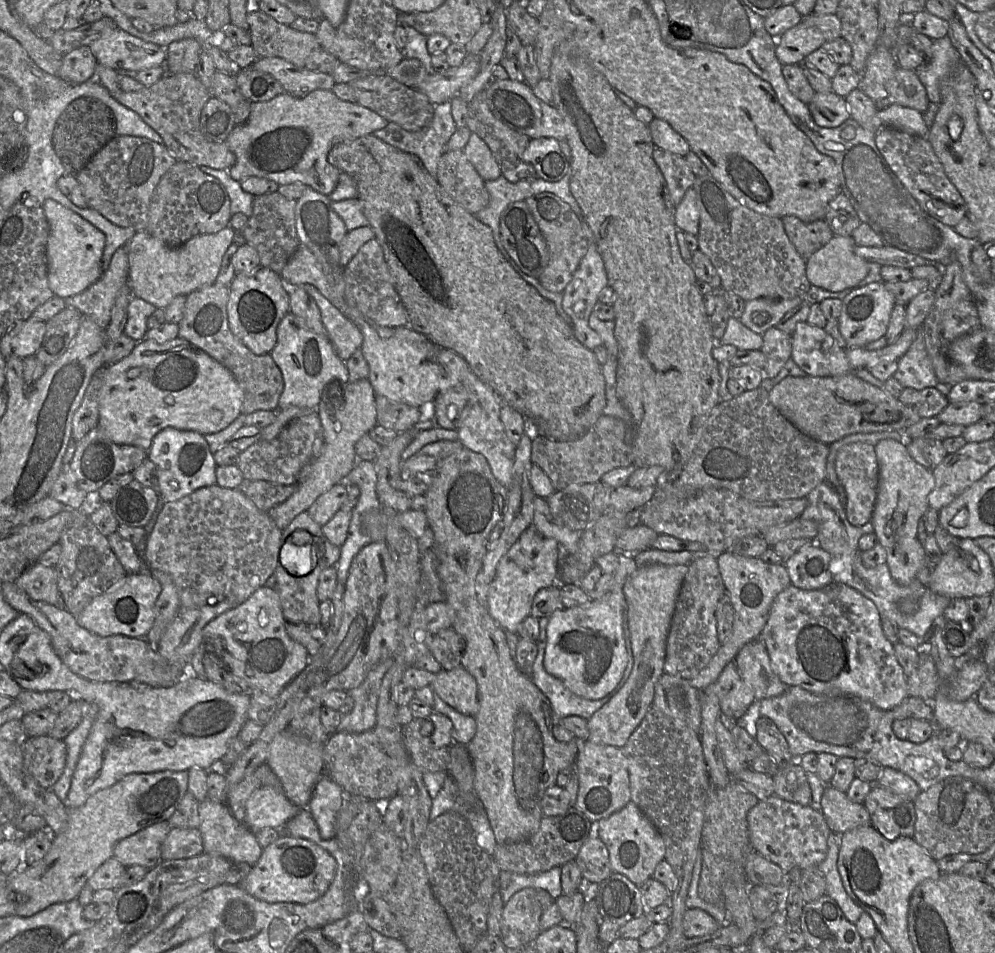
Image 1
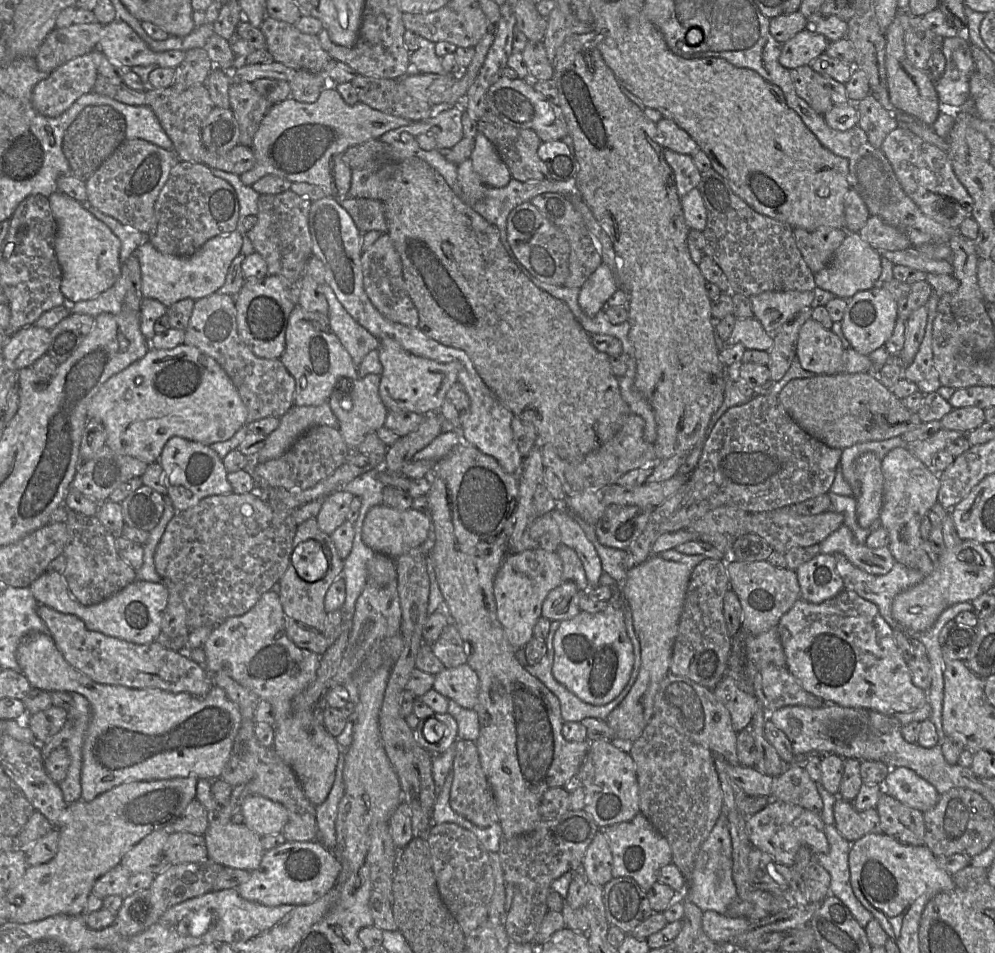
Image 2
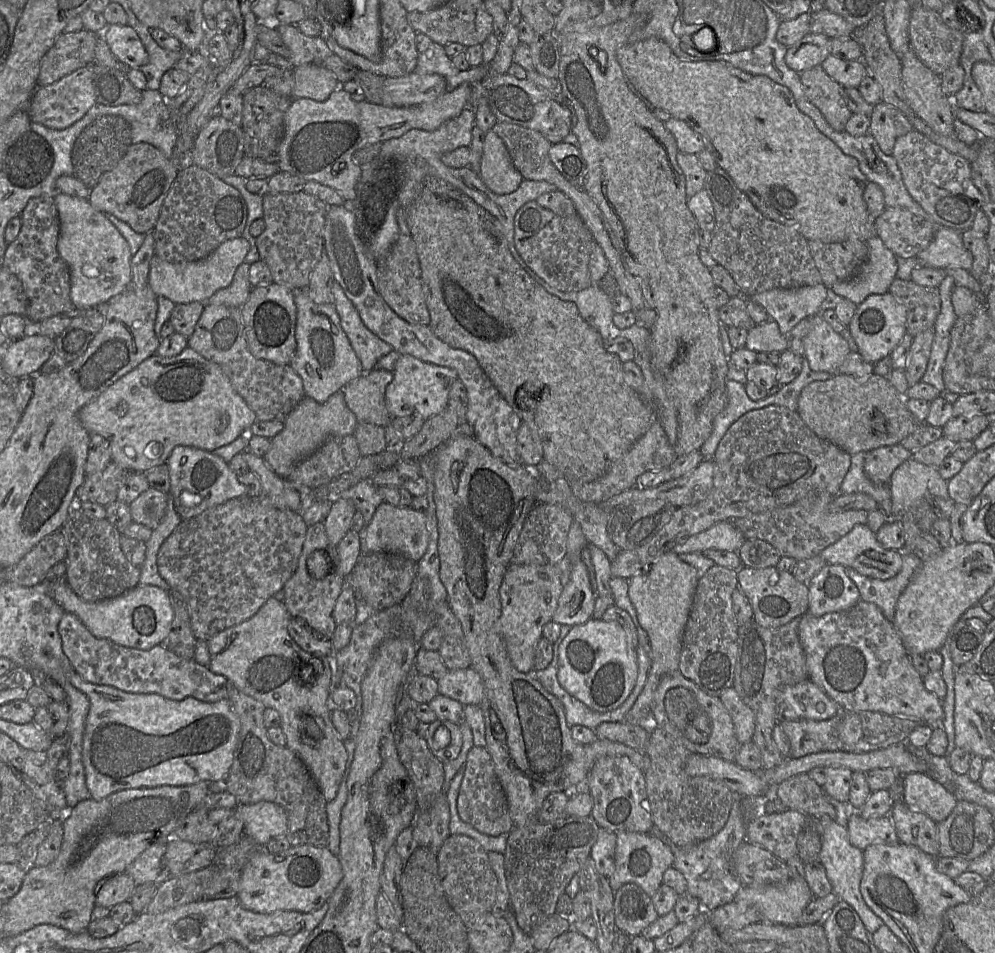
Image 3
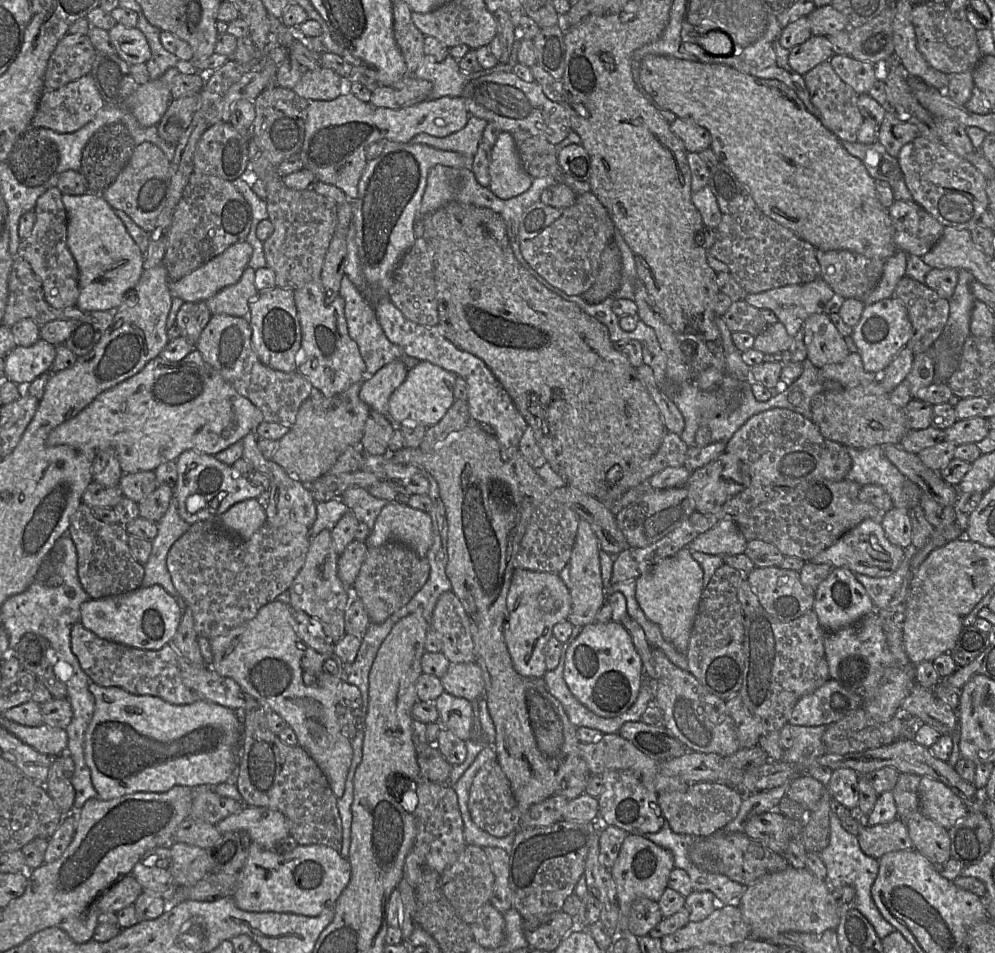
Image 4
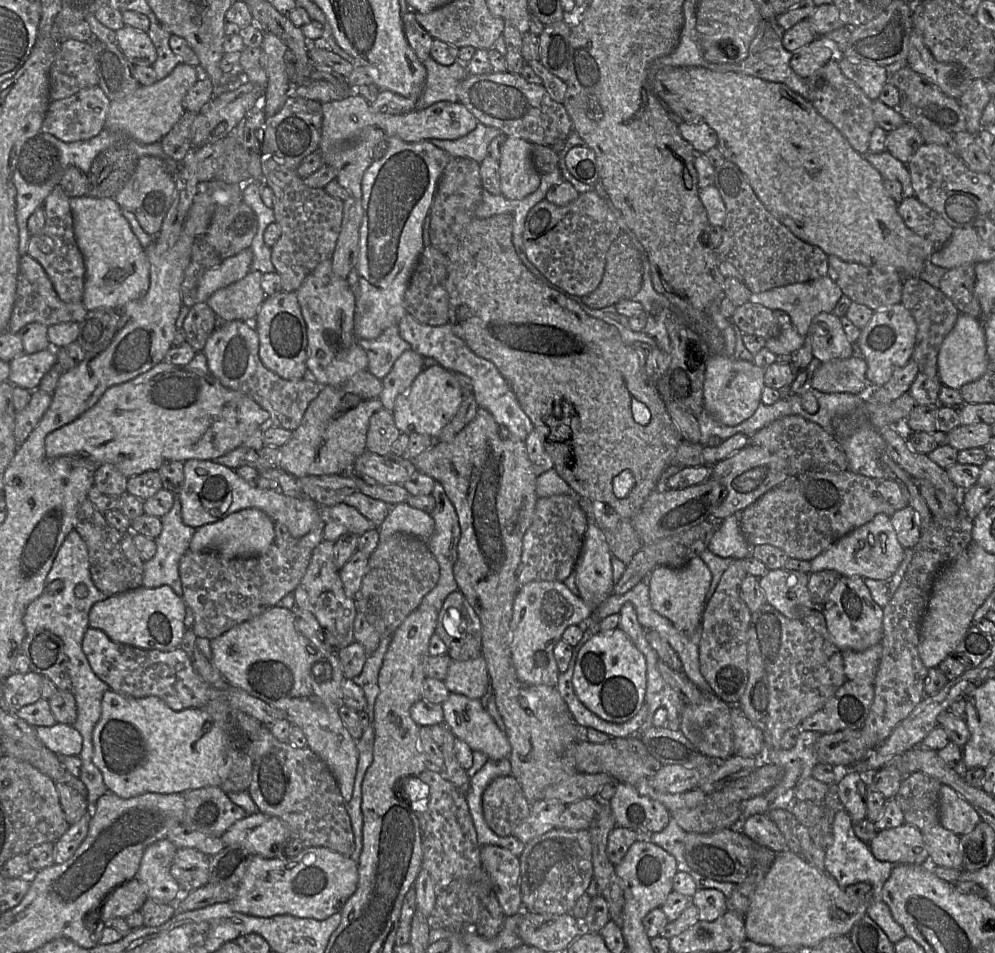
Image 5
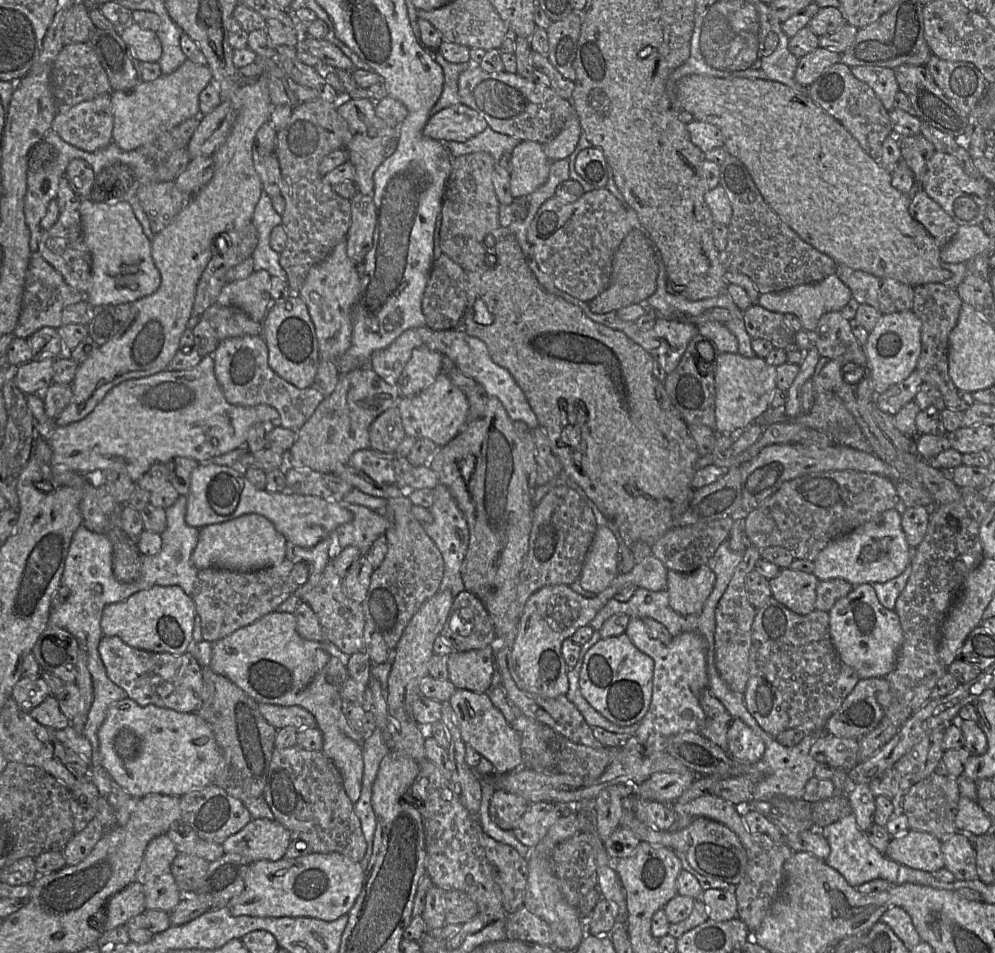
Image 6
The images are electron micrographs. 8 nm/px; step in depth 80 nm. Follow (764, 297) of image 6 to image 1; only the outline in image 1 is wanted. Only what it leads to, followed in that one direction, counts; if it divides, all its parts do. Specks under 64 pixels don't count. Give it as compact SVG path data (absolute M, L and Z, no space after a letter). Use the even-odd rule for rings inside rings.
M803 297L770 300L758 298L745 302L745 311L739 318L740 322L757 334L764 334L793 308L803 302Z

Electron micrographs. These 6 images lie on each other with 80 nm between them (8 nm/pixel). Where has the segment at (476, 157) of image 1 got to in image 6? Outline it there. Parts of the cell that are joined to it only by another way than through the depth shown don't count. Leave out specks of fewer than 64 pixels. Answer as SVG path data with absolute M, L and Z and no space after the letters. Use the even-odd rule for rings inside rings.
M520 141L510 158L510 190L514 199L527 196L543 185L551 162L540 143Z

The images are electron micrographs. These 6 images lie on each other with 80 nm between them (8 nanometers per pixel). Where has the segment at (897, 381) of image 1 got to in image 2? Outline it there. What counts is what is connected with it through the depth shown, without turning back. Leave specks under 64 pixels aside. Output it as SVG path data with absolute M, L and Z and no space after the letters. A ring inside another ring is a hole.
M933 292L926 303L928 306L928 324L919 350L913 362L903 368L903 379L900 379L890 389L901 400L915 392L922 392L924 395L937 392L942 386L934 366L932 351L933 322L937 316L938 301L939 296Z

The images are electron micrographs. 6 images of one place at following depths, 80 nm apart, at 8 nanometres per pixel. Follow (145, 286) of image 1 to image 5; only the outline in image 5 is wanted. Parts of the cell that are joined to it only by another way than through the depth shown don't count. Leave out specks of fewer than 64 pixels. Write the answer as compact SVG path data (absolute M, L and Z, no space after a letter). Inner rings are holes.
M246 248L238 254L224 259L219 265L205 270L196 286L196 302L206 300L218 289L244 278L251 270L252 250Z

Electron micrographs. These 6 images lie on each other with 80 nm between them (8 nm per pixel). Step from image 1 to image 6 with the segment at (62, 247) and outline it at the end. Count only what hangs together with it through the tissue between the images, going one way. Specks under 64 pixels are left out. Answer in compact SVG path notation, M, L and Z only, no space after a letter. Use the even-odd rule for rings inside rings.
M89 197L82 198L79 213L84 241L91 253L91 287L87 296L93 307L132 303L158 290L161 284L161 275L151 255L152 241L144 234L132 206L128 202L94 202Z

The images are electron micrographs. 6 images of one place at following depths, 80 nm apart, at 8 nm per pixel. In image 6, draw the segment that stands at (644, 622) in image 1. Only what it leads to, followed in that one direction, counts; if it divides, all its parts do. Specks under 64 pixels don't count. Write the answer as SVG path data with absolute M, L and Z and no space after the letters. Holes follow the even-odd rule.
M702 565L691 573L668 570L666 591L671 608L687 616L699 613L715 584L715 574Z

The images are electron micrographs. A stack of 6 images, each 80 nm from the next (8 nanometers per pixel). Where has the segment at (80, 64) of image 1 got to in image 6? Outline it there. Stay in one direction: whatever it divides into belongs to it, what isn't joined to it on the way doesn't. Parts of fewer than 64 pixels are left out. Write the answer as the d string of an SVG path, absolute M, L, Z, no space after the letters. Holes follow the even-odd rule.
M105 93L74 106L58 107L51 131L87 152L107 147L113 143L111 95Z

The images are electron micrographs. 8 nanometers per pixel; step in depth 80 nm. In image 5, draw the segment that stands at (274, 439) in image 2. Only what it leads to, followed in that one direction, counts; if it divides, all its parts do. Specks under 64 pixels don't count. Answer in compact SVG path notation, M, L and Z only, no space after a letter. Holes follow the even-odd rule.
M368 370L358 372L337 386L321 387L319 395L309 404L300 425L291 438L279 447L279 467L296 478L311 475L332 475L353 470L354 460L366 450L366 434L371 416L383 408L380 394L382 380Z

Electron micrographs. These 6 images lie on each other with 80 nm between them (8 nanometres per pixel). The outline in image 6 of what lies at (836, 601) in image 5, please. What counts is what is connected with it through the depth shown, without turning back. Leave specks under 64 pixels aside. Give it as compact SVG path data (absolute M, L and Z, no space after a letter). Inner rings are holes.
M871 584L854 586L853 590L846 597L840 598L829 611L832 642L842 661L857 673L859 679L885 677L894 670L904 640L899 616L879 602Z

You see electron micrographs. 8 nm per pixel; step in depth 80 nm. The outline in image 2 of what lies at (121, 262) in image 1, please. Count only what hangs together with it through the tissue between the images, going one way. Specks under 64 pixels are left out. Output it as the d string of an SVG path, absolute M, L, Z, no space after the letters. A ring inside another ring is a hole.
M125 263L121 265L121 274L117 281L97 297L79 302L66 301L65 306L75 313L96 317L101 313L118 314L126 295L128 271Z

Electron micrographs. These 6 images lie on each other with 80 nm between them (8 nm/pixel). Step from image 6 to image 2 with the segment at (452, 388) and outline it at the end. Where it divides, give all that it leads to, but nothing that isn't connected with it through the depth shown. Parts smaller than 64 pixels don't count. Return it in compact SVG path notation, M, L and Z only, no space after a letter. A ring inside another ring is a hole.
M381 339L378 354L382 365L379 395L388 410L421 415L438 413L448 390L458 381L459 366L456 363L438 363L415 356L394 339Z

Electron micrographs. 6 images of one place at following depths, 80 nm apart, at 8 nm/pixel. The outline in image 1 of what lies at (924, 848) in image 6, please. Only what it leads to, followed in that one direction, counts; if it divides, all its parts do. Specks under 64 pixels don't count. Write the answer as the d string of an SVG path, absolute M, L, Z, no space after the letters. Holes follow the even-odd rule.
M826 785L822 795L821 812L830 829L839 835L871 825L871 817L865 806L851 801L846 793L831 785Z

